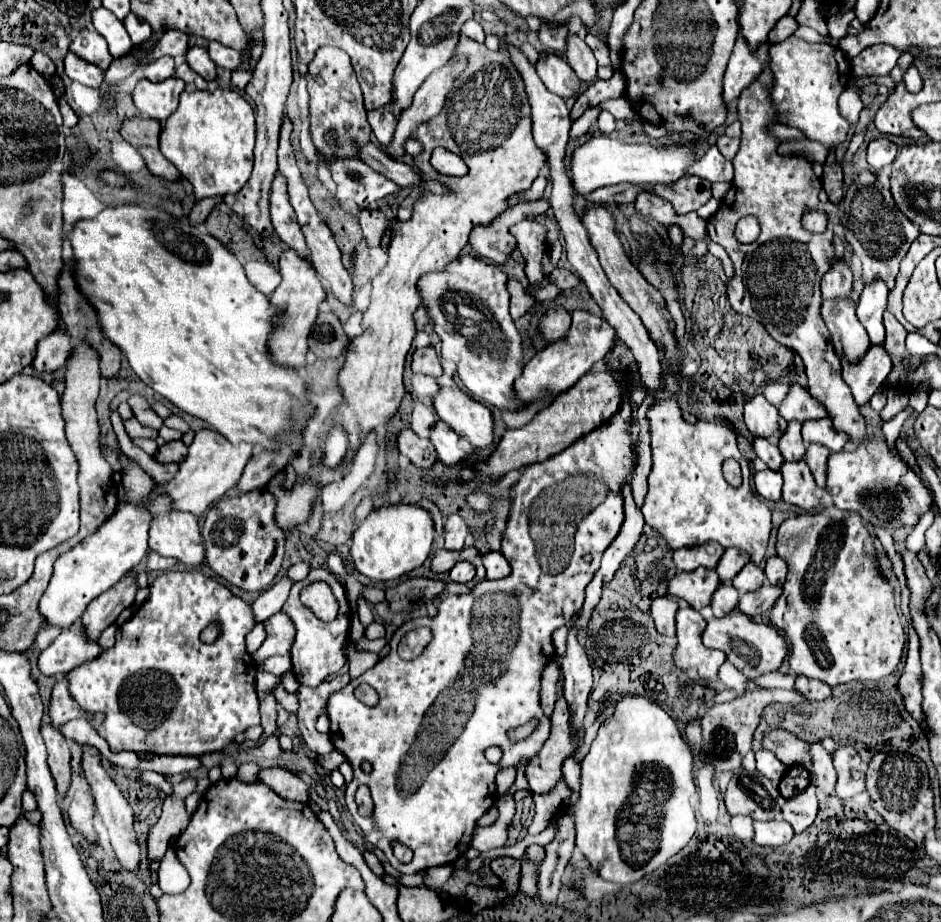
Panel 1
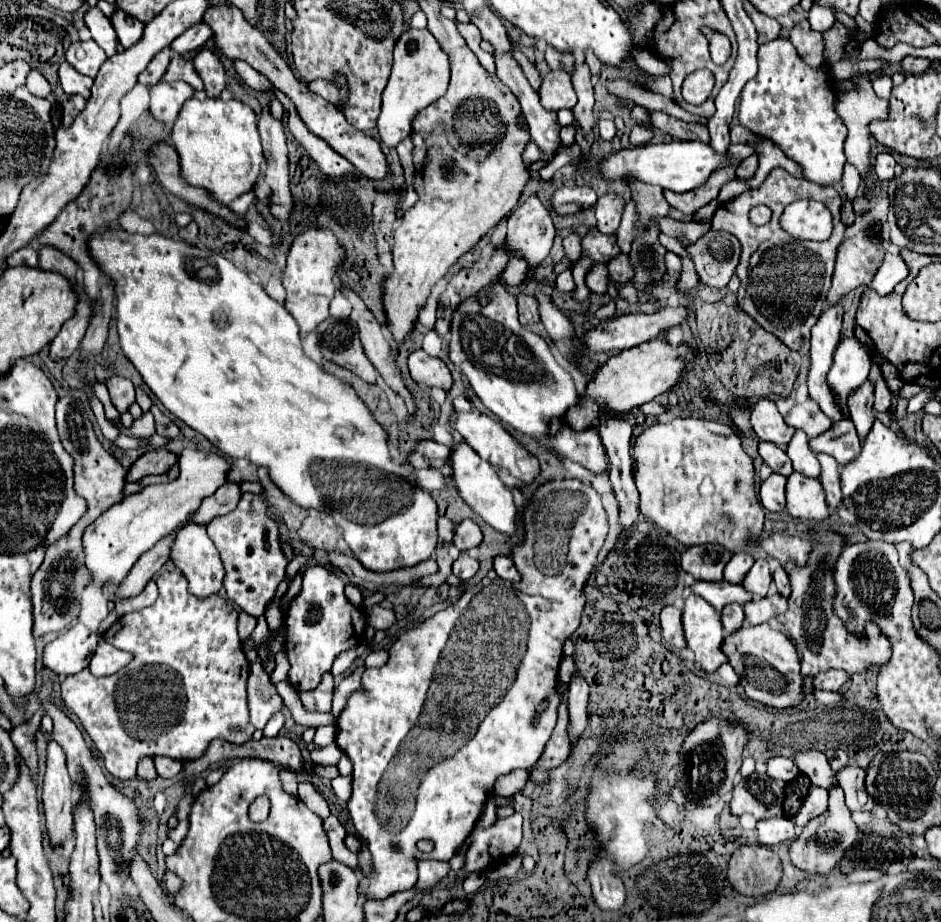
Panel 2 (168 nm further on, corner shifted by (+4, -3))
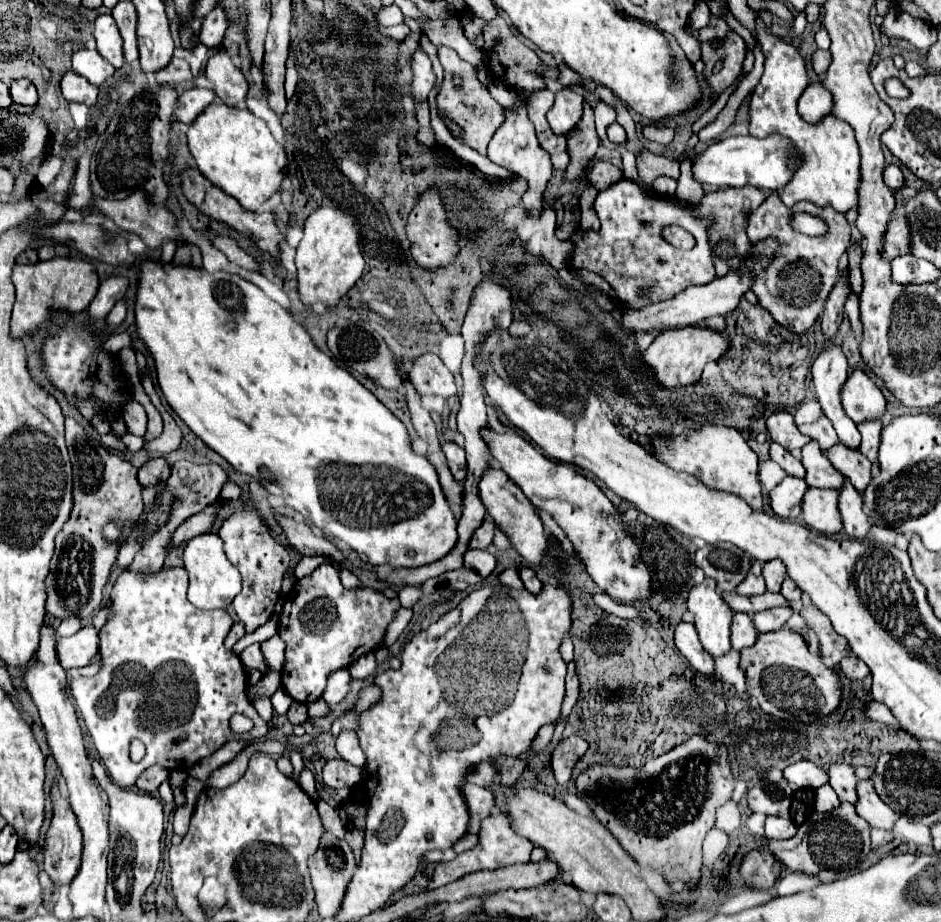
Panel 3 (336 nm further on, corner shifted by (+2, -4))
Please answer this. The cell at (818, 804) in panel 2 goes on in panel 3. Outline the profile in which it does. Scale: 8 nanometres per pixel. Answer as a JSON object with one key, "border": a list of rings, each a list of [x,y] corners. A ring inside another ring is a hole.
{"border":[[[824,784],[816,790],[816,798],[814,798],[814,810],[816,812],[828,812],[832,808],[836,808],[840,804],[836,792],[830,788],[830,784]]]}

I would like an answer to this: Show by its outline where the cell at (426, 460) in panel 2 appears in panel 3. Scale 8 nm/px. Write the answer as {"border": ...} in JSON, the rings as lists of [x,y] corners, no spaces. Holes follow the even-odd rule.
{"border":[[[444,442],[442,444],[442,452],[446,454],[448,460],[448,468],[452,472],[452,476],[462,482],[466,476],[466,458],[464,458],[464,448],[456,446],[454,442]]]}

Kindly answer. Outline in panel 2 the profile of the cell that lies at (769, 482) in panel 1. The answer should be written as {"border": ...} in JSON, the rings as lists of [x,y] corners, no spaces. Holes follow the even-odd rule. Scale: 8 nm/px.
{"border":[[[772,473],[766,481],[762,481],[760,501],[768,511],[784,511],[786,509],[786,477]]]}

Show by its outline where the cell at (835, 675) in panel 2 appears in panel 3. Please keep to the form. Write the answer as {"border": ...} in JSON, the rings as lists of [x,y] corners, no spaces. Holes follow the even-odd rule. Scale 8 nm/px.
{"border":[[[846,656],[840,662],[840,672],[848,678],[848,680],[862,680],[870,670],[866,668],[866,664],[862,664],[862,660],[858,660],[856,656]]]}

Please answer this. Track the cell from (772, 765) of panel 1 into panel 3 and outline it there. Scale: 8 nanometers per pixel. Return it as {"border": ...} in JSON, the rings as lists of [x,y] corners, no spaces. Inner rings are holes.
{"border":[[[794,762],[784,768],[784,778],[800,788],[818,788],[826,784],[826,770],[812,762]]]}

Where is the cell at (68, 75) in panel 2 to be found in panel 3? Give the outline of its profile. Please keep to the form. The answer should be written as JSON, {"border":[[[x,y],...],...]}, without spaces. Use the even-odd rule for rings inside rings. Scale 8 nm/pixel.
{"border":[[[66,72],[62,76],[62,94],[68,102],[82,102],[94,106],[98,98],[98,86],[86,82],[76,72]]]}

